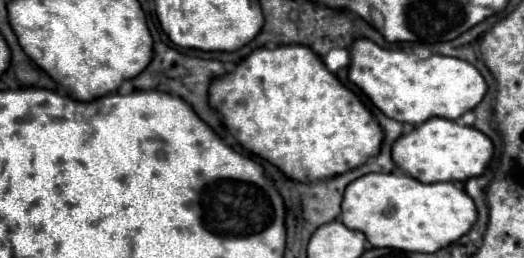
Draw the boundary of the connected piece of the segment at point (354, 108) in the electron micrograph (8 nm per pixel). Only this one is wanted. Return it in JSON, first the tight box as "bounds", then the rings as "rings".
{"bounds":[210,44,384,182],"rings":[[[302,44],[278,46],[274,50],[268,50],[268,48],[254,50],[248,58],[244,58],[236,66],[234,72],[228,72],[228,74],[220,76],[218,80],[214,80],[214,84],[210,86],[210,104],[222,114],[226,128],[230,130],[230,134],[236,138],[237,142],[247,150],[248,158],[254,160],[252,156],[258,156],[273,165],[282,174],[286,174],[288,178],[298,180],[298,182],[314,182],[314,180],[330,178],[330,176],[336,176],[336,174],[344,174],[348,170],[354,170],[354,168],[362,166],[368,158],[372,158],[372,156],[376,156],[380,152],[380,144],[382,144],[382,138],[384,138],[384,132],[382,132],[380,124],[370,114],[370,110],[358,100],[358,96],[352,90],[348,90],[344,84],[340,84],[340,80],[324,66],[324,62],[322,62],[322,58],[318,54],[314,54],[308,46],[302,46]]]}

